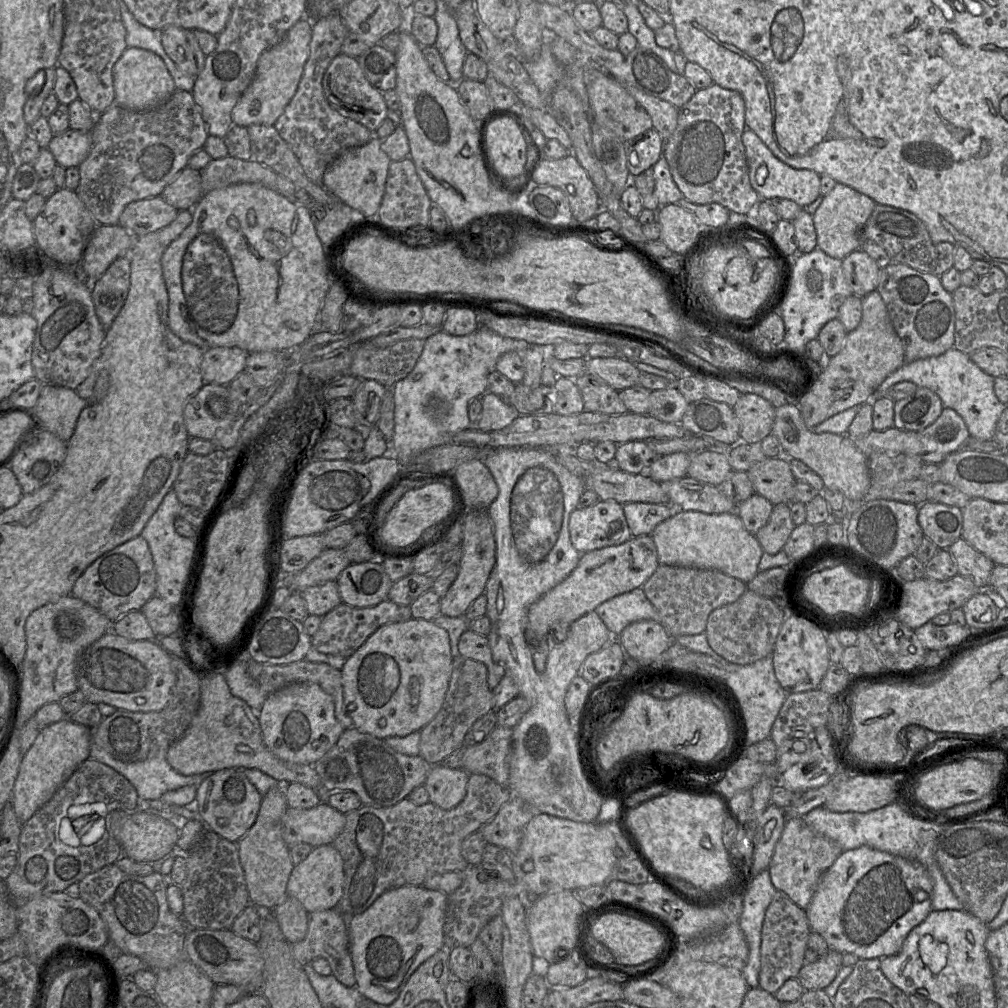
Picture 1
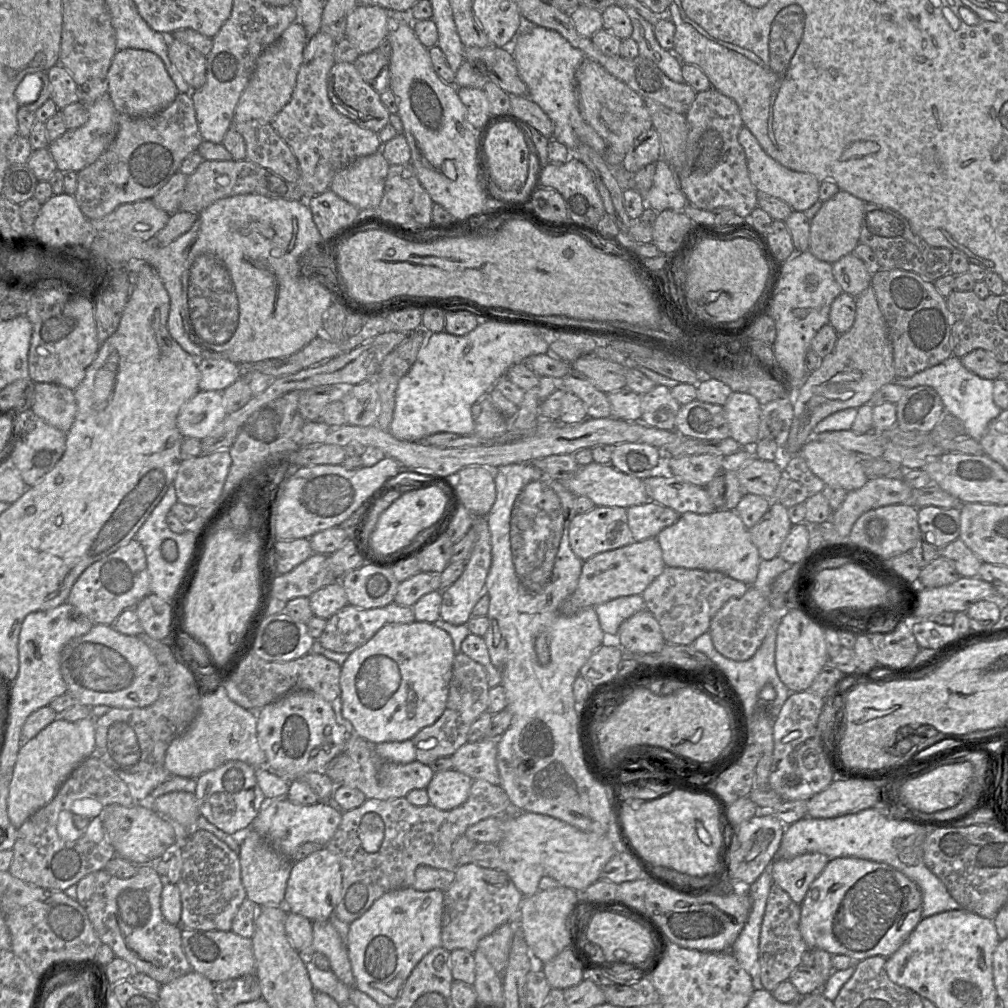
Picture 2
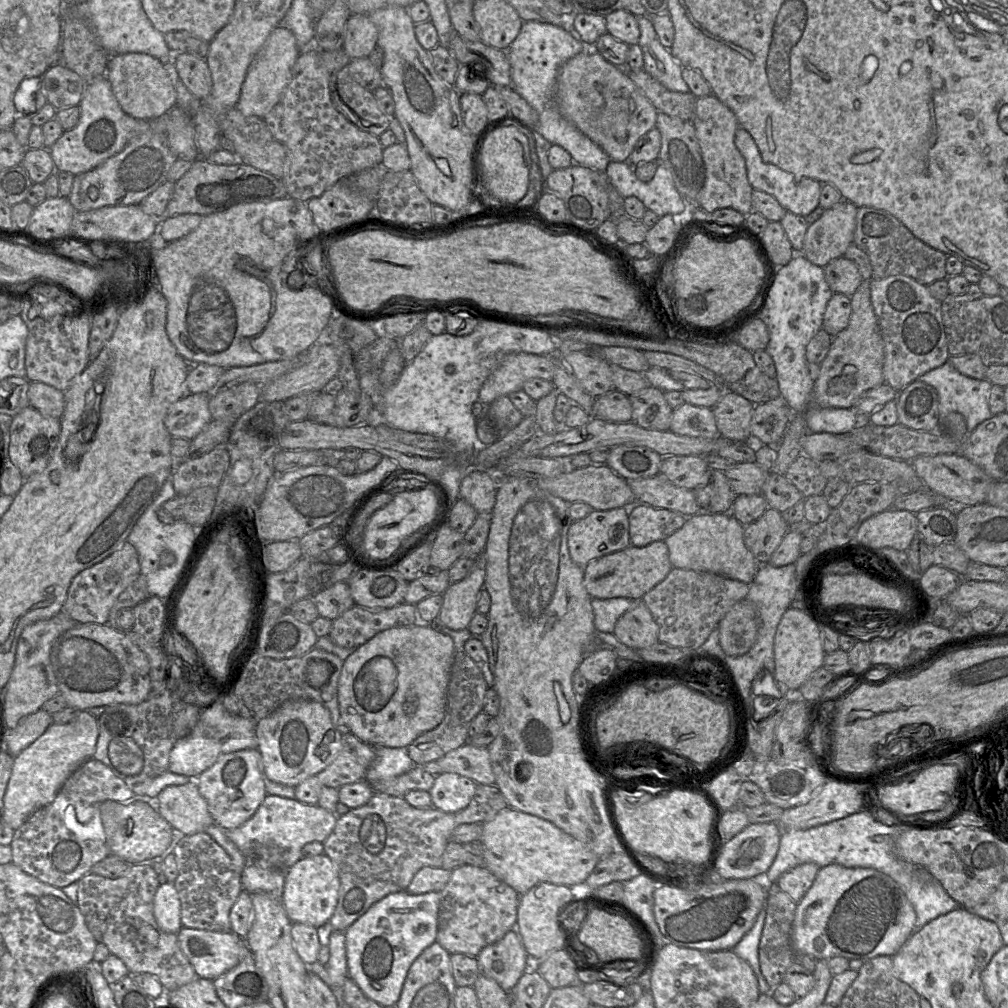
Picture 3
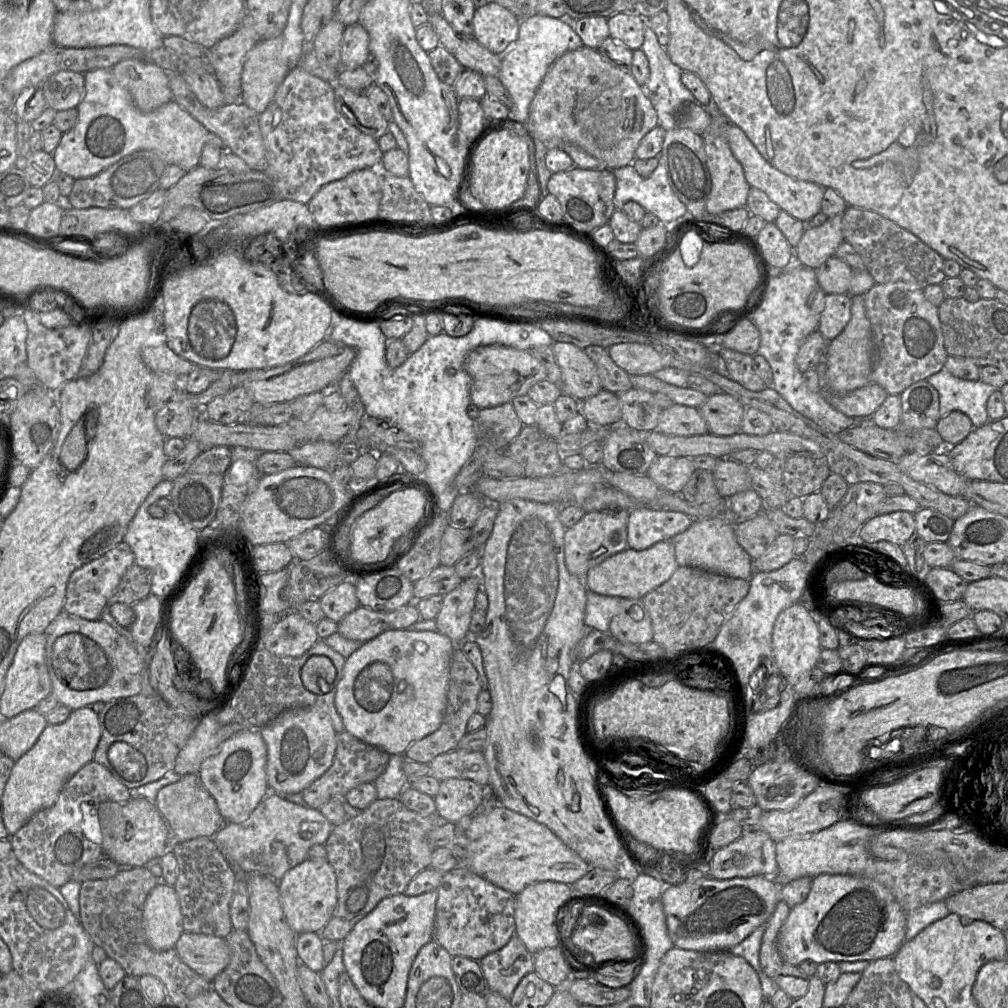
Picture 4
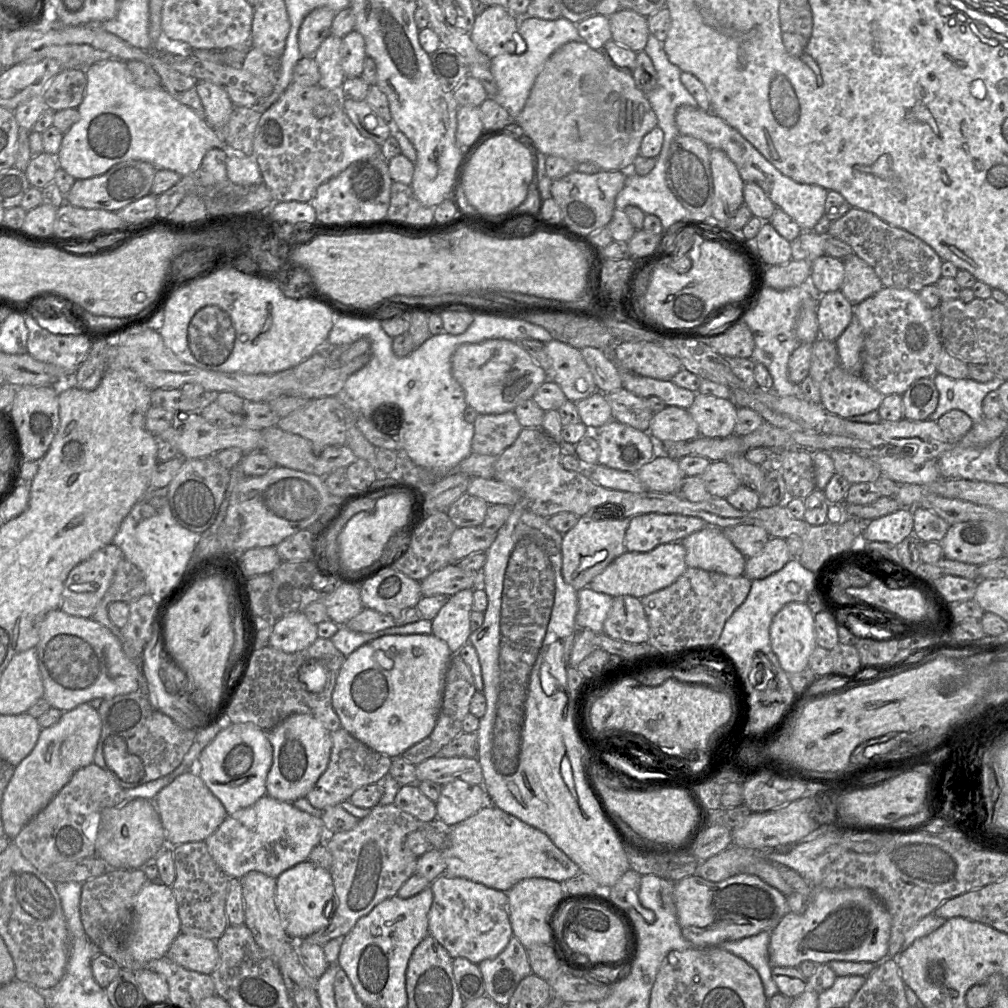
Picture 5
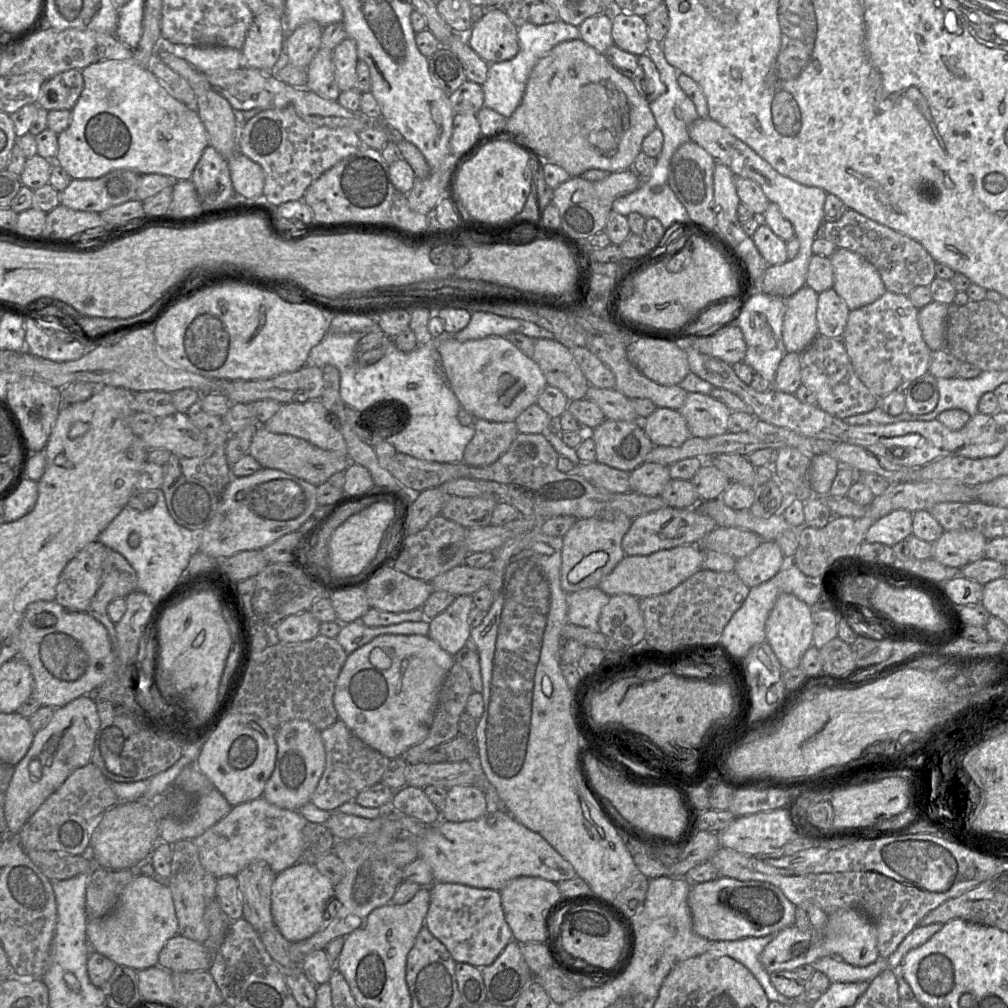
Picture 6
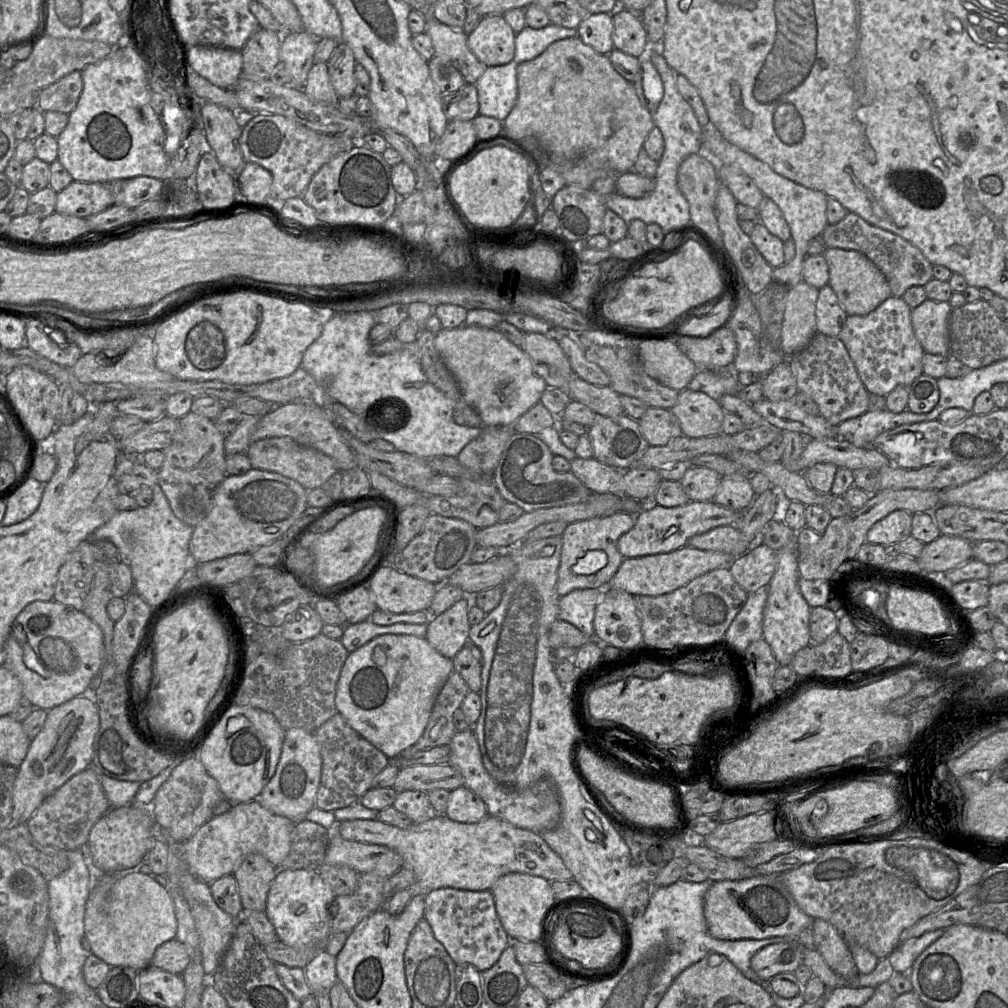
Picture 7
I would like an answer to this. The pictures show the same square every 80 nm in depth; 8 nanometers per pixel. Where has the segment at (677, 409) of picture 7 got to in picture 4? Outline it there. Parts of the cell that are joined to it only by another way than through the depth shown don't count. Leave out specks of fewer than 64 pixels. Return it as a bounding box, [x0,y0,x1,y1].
[699,392,745,435]

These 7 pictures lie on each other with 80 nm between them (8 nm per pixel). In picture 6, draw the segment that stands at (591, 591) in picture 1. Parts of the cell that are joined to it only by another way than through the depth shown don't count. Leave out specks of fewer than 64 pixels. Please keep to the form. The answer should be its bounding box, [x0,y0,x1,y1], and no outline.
[597,545,704,599]

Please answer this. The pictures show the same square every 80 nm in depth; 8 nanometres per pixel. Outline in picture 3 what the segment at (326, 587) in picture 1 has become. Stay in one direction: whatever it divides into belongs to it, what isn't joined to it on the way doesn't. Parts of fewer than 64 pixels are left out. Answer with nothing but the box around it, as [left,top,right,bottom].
[313,581,355,620]

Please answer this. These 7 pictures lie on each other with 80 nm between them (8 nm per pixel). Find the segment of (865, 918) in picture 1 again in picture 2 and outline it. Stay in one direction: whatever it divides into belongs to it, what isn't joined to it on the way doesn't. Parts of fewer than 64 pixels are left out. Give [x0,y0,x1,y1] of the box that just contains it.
[800,857,922,960]

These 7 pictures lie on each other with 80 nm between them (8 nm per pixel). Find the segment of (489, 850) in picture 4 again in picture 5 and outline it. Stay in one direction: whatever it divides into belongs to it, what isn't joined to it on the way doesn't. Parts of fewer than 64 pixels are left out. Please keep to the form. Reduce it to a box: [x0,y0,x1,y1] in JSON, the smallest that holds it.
[442,803,583,893]

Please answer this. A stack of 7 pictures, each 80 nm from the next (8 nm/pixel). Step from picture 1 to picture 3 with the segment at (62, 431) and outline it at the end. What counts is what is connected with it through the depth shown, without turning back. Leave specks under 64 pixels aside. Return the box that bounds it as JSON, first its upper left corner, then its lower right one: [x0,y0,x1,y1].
[28,382,65,419]

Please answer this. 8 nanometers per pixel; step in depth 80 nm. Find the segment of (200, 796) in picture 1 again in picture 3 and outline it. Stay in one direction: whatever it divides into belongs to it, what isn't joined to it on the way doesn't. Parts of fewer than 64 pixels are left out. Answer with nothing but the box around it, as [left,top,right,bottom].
[191,749,267,830]

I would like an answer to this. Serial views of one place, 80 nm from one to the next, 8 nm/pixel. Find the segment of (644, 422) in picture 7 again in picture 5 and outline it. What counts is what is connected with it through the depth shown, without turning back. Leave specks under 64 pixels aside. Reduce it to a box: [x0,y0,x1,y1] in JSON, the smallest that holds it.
[648,406,699,443]

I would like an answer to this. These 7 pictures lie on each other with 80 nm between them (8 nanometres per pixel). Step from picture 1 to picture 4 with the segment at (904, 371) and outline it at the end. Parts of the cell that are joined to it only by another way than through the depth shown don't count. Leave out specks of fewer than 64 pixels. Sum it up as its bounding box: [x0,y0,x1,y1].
[925,368,997,428]

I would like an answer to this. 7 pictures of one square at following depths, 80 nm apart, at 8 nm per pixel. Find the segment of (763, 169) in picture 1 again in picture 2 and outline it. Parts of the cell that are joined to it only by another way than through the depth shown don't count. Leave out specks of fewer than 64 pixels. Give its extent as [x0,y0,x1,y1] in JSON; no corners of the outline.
[738,126,820,212]

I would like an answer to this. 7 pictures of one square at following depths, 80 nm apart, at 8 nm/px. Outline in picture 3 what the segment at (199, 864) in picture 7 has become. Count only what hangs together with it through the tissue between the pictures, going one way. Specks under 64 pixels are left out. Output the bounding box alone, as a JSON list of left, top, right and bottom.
[225,794,337,871]

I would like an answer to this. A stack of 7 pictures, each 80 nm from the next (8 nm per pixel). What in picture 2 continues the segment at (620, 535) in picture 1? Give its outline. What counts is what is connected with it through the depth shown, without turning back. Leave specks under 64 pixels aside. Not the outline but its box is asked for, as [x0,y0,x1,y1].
[569,506,632,561]

